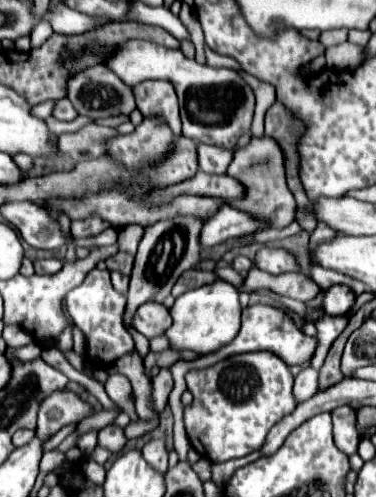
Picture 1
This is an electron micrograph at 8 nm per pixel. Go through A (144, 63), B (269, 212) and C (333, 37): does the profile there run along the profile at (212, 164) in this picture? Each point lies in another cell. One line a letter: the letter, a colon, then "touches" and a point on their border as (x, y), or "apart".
A: touches (214, 145)
B: touches (230, 161)
C: apart

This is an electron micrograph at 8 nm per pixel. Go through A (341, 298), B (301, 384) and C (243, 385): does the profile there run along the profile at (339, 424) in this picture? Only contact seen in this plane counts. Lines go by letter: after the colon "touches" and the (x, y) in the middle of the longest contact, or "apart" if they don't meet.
A: apart
B: apart
C: apart

